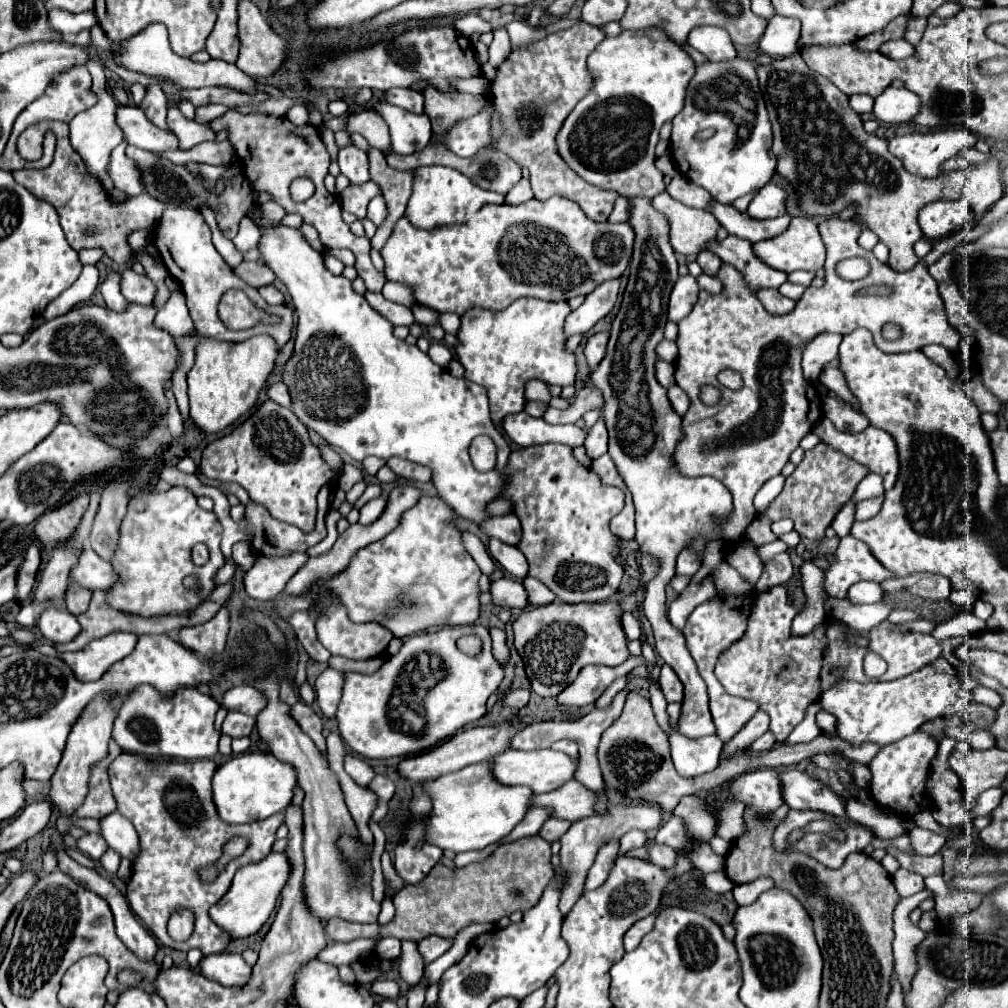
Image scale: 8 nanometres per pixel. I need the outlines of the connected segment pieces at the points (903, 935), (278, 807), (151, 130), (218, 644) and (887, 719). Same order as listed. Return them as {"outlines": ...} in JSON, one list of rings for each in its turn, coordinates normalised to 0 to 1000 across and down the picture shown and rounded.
{"outlines":[[[[911,885],[907,889],[895,891],[891,895],[891,901],[887,901],[887,960],[891,964],[893,976],[899,984],[899,976],[903,976],[903,970],[907,968],[907,960],[909,960],[909,948],[907,948],[907,940],[915,935],[915,931],[919,929],[919,925],[915,925],[911,919],[907,919],[903,915],[903,905],[907,901],[911,901],[911,897],[917,893],[917,887]]],[[[242,746],[214,762],[210,772],[210,790],[214,806],[224,817],[248,817],[280,806],[290,794],[292,780],[294,766],[290,760],[274,754],[270,748]]],[[[133,103],[117,105],[115,119],[117,119],[117,125],[123,131],[123,137],[131,145],[137,145],[137,147],[143,147],[143,149],[151,149],[151,151],[179,149],[175,133],[169,131],[169,129],[161,129],[155,123],[151,123],[143,115],[143,111]]],[[[220,603],[210,615],[179,625],[179,635],[190,647],[200,649],[202,653],[214,653],[224,643],[226,631],[226,605]]],[[[931,653],[915,665],[885,677],[855,679],[831,673],[825,683],[815,687],[813,698],[819,706],[829,710],[829,730],[839,734],[843,740],[855,740],[859,736],[883,738],[905,728],[921,714],[954,706],[964,694],[966,681],[970,681],[970,677],[952,673],[937,653]]]]}

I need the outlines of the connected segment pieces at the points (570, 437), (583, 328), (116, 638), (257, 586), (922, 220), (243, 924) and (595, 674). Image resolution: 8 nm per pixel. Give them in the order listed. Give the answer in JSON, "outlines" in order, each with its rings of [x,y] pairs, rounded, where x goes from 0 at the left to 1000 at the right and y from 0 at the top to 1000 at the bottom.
{"outlines":[[[[512,409],[512,411],[502,413],[498,417],[498,427],[510,440],[518,444],[542,440],[542,438],[575,442],[581,435],[579,427],[575,427],[571,421],[548,423],[548,421],[542,421],[538,415],[524,413],[522,409]]],[[[603,278],[595,282],[589,290],[585,290],[579,302],[573,308],[567,308],[565,315],[562,315],[562,321],[560,321],[562,335],[569,331],[581,331],[595,315],[599,315],[611,300],[613,284],[615,284],[615,278]]],[[[115,627],[107,629],[99,635],[89,637],[85,643],[77,647],[58,647],[52,639],[38,639],[34,641],[42,649],[58,651],[62,657],[69,661],[73,671],[81,677],[93,677],[99,675],[99,671],[117,655],[127,651],[135,641],[135,631],[127,627]]],[[[288,548],[284,552],[254,552],[252,562],[242,571],[246,591],[254,595],[272,595],[284,577],[304,560],[304,548]]],[[[923,200],[915,210],[911,210],[911,222],[917,234],[925,240],[931,240],[950,226],[954,226],[964,216],[964,206],[960,200]]],[[[282,845],[266,847],[262,853],[258,853],[254,857],[240,859],[234,865],[226,885],[218,891],[218,895],[214,895],[208,901],[208,905],[206,905],[208,911],[214,917],[218,917],[218,921],[232,933],[254,927],[258,923],[258,919],[268,911],[270,903],[274,901],[276,887],[278,887],[280,879],[284,877],[286,867],[288,867],[288,859],[286,859],[286,853],[284,853]]],[[[625,650],[624,653],[611,663],[603,663],[603,661],[581,661],[577,663],[577,667],[571,671],[571,675],[562,681],[562,685],[558,685],[552,690],[552,696],[558,700],[585,700],[591,696],[591,692],[615,671],[623,669],[634,660],[640,659],[638,651]]]]}

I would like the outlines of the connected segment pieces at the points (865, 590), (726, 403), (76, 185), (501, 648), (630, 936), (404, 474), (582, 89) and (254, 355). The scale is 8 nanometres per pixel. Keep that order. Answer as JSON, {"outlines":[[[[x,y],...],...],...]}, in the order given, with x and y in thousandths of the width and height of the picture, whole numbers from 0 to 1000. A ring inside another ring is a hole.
{"outlines":[[[[852,576],[845,580],[840,593],[846,599],[865,599],[873,597],[876,585],[873,579],[866,576]]],[[[831,214],[819,216],[813,220],[813,234],[819,244],[819,262],[817,262],[817,284],[802,284],[796,296],[790,300],[788,310],[780,313],[766,313],[758,308],[754,298],[740,286],[736,274],[732,268],[728,268],[724,262],[716,262],[716,266],[710,275],[718,282],[718,290],[712,294],[706,294],[702,290],[694,290],[690,304],[687,310],[673,319],[673,355],[669,361],[669,377],[671,381],[683,391],[685,395],[685,405],[677,413],[677,437],[673,438],[673,444],[669,448],[669,460],[677,472],[706,472],[714,476],[728,492],[728,506],[724,512],[714,520],[716,532],[710,536],[716,536],[718,540],[730,540],[738,534],[740,524],[744,518],[752,512],[746,496],[750,488],[756,484],[756,480],[774,470],[776,464],[782,460],[784,450],[790,446],[792,438],[806,429],[810,417],[815,415],[815,403],[813,403],[813,393],[810,385],[796,373],[796,347],[798,343],[813,329],[833,329],[841,331],[849,325],[861,325],[867,333],[867,341],[875,349],[903,349],[903,347],[913,347],[919,341],[937,341],[942,349],[950,347],[952,333],[942,325],[942,319],[938,319],[938,308],[935,302],[935,294],[931,290],[929,278],[921,272],[921,268],[915,262],[909,262],[901,270],[889,270],[883,264],[871,260],[865,250],[855,248],[851,244],[851,232],[855,224],[849,218],[835,218]],[[843,256],[859,256],[863,260],[863,270],[859,276],[849,278],[849,280],[839,280],[833,278],[827,270],[827,262]],[[863,284],[881,284],[885,290],[871,294],[871,292],[855,292],[857,286]],[[887,319],[893,325],[897,325],[897,333],[889,339],[881,339],[873,333],[875,321]],[[716,367],[728,367],[736,371],[736,385],[734,387],[724,387],[712,379],[712,371]],[[696,381],[706,381],[716,387],[716,397],[710,403],[698,403],[692,395],[692,385]]],[[[45,120],[40,122],[40,127],[52,129],[58,137],[54,159],[50,165],[46,165],[42,169],[16,169],[14,179],[18,183],[22,183],[26,188],[30,188],[34,194],[38,194],[40,198],[46,198],[56,206],[56,210],[60,212],[60,222],[62,222],[62,228],[65,232],[65,238],[73,248],[99,246],[115,262],[131,262],[133,250],[127,242],[127,232],[133,228],[153,224],[157,220],[159,212],[167,204],[159,202],[157,198],[153,198],[147,192],[125,198],[123,202],[115,202],[107,194],[107,190],[101,187],[101,183],[97,183],[97,179],[93,179],[93,175],[89,175],[89,171],[85,171],[81,157],[69,147],[67,123],[61,120]],[[47,122],[52,123],[47,126],[47,124],[45,125]],[[83,226],[91,226],[93,232],[83,234],[81,232]]],[[[488,623],[486,625],[488,635],[488,646],[493,657],[498,663],[501,663],[505,657],[506,645],[503,639],[503,631],[500,625]]],[[[645,907],[645,909],[633,913],[631,917],[627,917],[627,921],[619,927],[619,940],[629,942],[635,937],[635,933],[649,921],[649,913],[651,913],[651,907]]],[[[389,453],[383,461],[396,473],[410,478],[422,479],[428,477],[428,466],[405,456]]],[[[577,22],[565,30],[546,34],[536,42],[506,52],[506,56],[492,67],[492,77],[484,85],[482,105],[474,113],[454,119],[444,131],[431,133],[429,143],[440,143],[456,157],[468,157],[478,147],[502,151],[514,165],[522,165],[526,169],[530,196],[544,198],[548,194],[558,194],[569,198],[583,216],[589,220],[599,220],[607,210],[607,202],[613,192],[599,190],[579,181],[554,155],[550,139],[562,115],[587,85],[587,75],[581,69],[581,58],[597,40],[599,34],[595,28]],[[490,113],[496,115],[498,123],[498,133],[494,139],[488,135]]],[[[264,331],[250,333],[236,341],[198,333],[194,343],[194,361],[187,369],[188,415],[192,421],[202,429],[218,429],[250,405],[272,365],[274,353],[276,341],[272,341],[270,333]]]]}

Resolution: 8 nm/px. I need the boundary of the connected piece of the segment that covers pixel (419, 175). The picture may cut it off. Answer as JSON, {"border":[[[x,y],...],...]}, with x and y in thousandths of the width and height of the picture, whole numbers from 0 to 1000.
{"border":[[[419,165],[411,169],[409,194],[403,204],[403,216],[413,222],[413,226],[437,226],[446,222],[460,222],[466,218],[480,202],[498,202],[500,194],[492,190],[484,190],[468,183],[460,173],[442,167],[442,165]]]}

